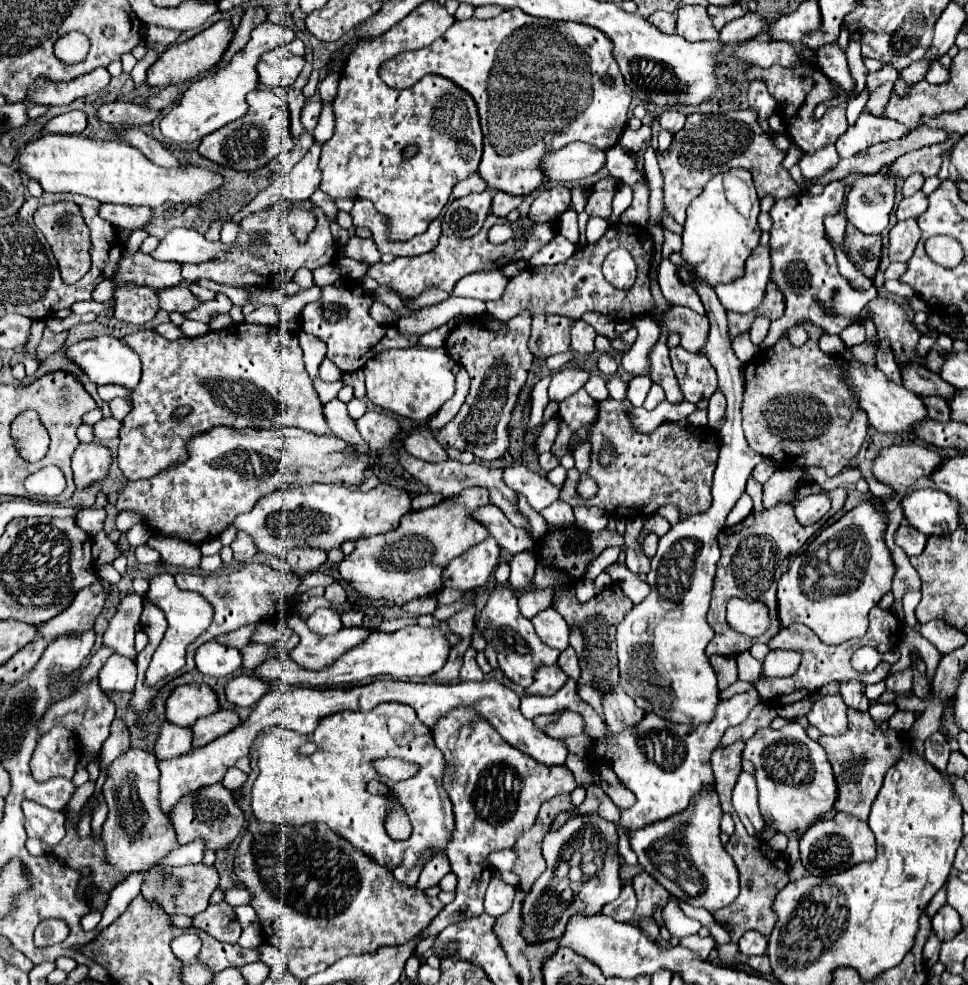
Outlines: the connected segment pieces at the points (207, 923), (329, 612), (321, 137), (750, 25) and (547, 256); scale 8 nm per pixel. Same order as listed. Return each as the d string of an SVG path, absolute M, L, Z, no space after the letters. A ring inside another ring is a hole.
M226 901L218 903L218 905L210 905L206 911L194 915L192 925L200 927L202 931L210 933L212 937L216 937L218 941L224 941L224 943L236 943L242 933L240 923L236 921L234 909L230 905L226 905Z
M316 609L316 613L312 617L308 617L306 625L316 635L332 635L342 629L340 613L334 609Z
M324 105L322 107L322 119L318 121L312 137L316 143L324 145L334 133L334 111L332 111L332 105Z
M746 13L744 17L730 21L720 31L720 37L722 37L722 43L740 43L740 41L748 41L748 39L758 37L764 31L764 27L766 27L764 17L760 17L756 13Z
M560 233L548 243L544 245L538 253L534 253L528 259L528 267L540 267L540 265L558 265L564 263L566 259L572 257L574 253L574 243L570 243L566 237L562 237Z

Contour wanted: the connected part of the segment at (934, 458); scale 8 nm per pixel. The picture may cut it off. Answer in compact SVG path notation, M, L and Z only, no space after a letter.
M890 445L876 455L872 473L880 483L894 487L903 498L910 487L920 477L928 477L928 469L936 469L936 465L940 465L940 455L932 449L922 445Z

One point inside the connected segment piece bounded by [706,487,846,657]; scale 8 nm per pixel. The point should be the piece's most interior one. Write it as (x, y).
(755, 554)

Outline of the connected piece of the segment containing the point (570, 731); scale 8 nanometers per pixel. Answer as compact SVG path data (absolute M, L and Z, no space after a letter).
M562 713L556 721L546 725L544 733L554 739L564 739L570 735L580 735L582 729L584 729L584 721L580 721L580 717L576 717L576 713Z

